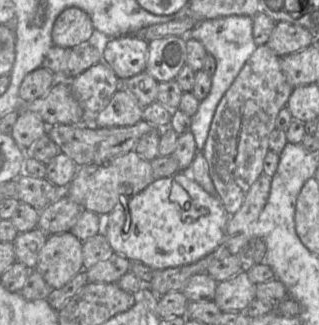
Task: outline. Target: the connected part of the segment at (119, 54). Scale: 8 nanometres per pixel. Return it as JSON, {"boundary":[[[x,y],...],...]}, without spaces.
{"boundary":[[[136,35],[110,38],[100,62],[113,70],[120,80],[126,80],[146,69],[149,42]]]}

